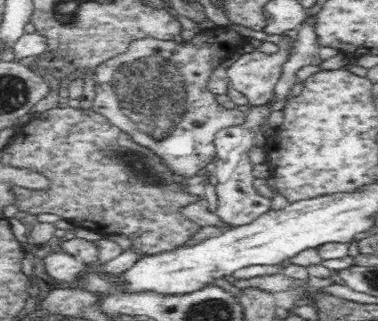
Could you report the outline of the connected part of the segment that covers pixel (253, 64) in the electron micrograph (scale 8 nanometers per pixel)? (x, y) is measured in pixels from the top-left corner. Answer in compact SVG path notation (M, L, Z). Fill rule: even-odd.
M279 49L276 53L256 50L244 54L227 69L230 85L247 97L250 107L273 104L276 95L274 88L287 59L287 49Z

